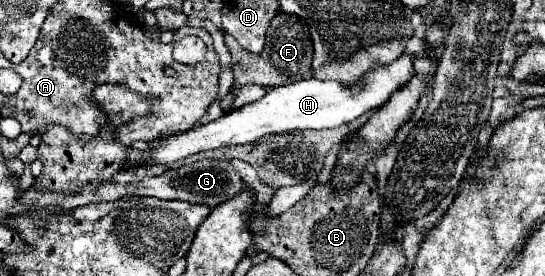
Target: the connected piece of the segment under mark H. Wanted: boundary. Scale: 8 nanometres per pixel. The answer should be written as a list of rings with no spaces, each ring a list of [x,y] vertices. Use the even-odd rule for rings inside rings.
[[[403,53],[399,59],[393,63],[385,65],[375,65],[371,73],[365,73],[361,83],[355,83],[353,87],[345,87],[343,83],[337,81],[319,81],[319,79],[307,79],[307,81],[297,81],[291,85],[275,87],[271,89],[263,99],[257,103],[245,105],[233,113],[227,113],[219,117],[217,121],[211,121],[207,125],[201,125],[197,129],[181,131],[175,135],[169,135],[167,139],[161,139],[153,149],[149,149],[149,157],[153,163],[171,163],[177,159],[185,159],[193,153],[199,151],[209,151],[209,149],[221,149],[229,145],[241,145],[241,143],[251,143],[257,137],[269,135],[269,133],[285,133],[285,131],[295,131],[295,129],[331,129],[345,125],[363,113],[379,109],[395,91],[399,91],[403,85],[411,81],[415,75],[413,71],[413,57]]]

